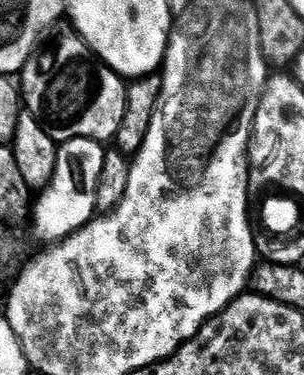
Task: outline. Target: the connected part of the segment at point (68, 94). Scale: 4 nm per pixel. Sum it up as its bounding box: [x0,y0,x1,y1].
[22,35,127,144]

